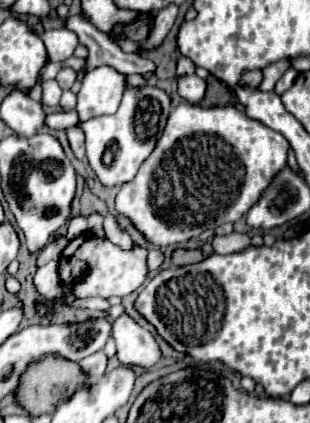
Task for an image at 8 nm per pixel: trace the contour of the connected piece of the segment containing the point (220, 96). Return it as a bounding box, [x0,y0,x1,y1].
[200,76,238,106]

